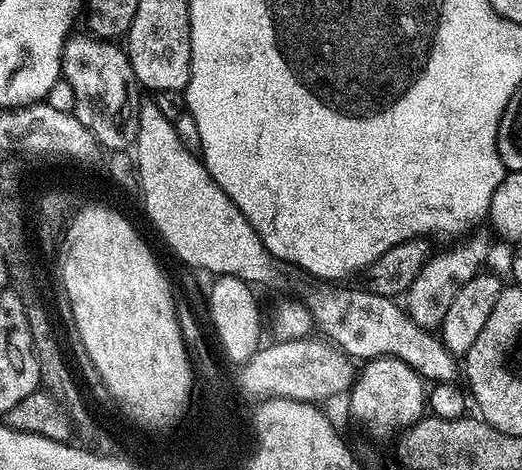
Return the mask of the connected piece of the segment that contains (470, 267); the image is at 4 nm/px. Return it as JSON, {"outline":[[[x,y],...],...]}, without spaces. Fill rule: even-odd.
{"outline":[[[480,229],[457,238],[455,240],[457,243],[453,247],[446,248],[445,251],[437,250],[432,258],[426,261],[426,265],[422,265],[422,273],[414,277],[414,285],[410,285],[406,293],[406,300],[408,299],[406,310],[408,316],[419,327],[439,328],[450,305],[454,302],[458,289],[462,289],[462,285],[466,285],[466,281],[470,281],[475,275],[481,274],[483,267],[480,266],[487,261],[488,254],[492,251],[493,236],[491,234],[488,236],[486,232],[478,230]]]}

